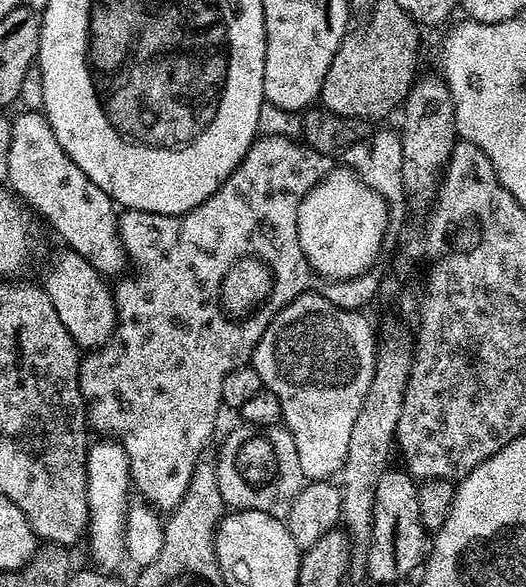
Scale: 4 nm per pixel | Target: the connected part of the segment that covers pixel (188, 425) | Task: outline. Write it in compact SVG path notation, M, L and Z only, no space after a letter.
M257 136L256 140L252 142L251 147L246 151L242 163L238 163L238 167L224 180L222 187L218 187L218 191L214 191L214 195L210 195L210 199L198 203L198 207L194 207L188 213L162 215L161 213L151 213L150 211L124 209L119 214L120 238L124 244L125 251L128 252L130 272L119 278L119 281L121 280L120 286L117 284L114 289L114 296L116 298L116 329L112 332L111 339L101 349L85 352L80 358L80 390L84 396L84 407L88 414L89 426L95 432L97 429L100 435L103 435L105 438L119 441L120 446L124 448L128 456L128 466L132 468L132 484L135 490L139 490L141 495L144 496L141 498L145 502L150 503L152 508L157 511L176 509L182 499L182 495L186 495L186 487L190 487L190 479L194 475L194 467L205 456L204 448L207 447L208 440L211 439L212 432L216 429L216 420L219 419L220 413L222 414L222 383L226 379L226 375L230 375L230 371L234 371L238 367L251 362L252 352L258 347L258 341L267 332L273 317L278 312L277 306L274 307L270 305L271 303L264 303L252 309L247 316L237 321L227 315L220 304L219 296L220 281L223 279L228 267L235 261L242 260L243 257L258 257L267 262L274 278L270 296L271 300L281 300L280 302L284 303L299 297L301 293L311 286L308 284L314 280L313 271L310 266L304 265L302 251L295 243L293 235L298 230L296 226L298 223L298 207L304 199L304 193L302 188L300 189L300 185L304 185L303 187L315 185L320 178L325 177L330 172L330 164L328 165L329 158L325 154L314 151L306 143L297 141L291 141L288 137Z

